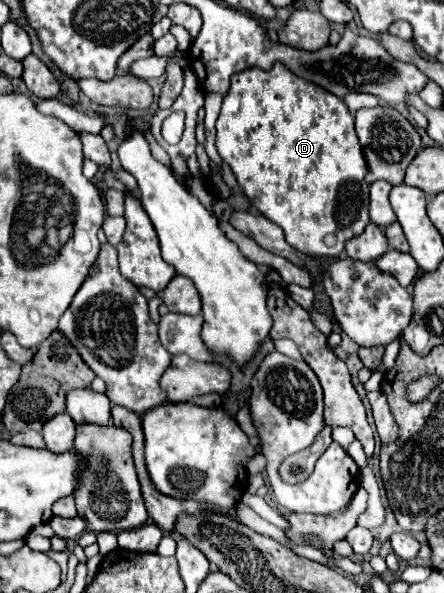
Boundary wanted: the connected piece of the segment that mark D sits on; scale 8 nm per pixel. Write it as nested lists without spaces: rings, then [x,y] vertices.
[[[276,63],[268,71],[252,67],[252,69],[246,69],[242,73],[236,73],[232,77],[232,85],[230,85],[228,93],[224,95],[222,111],[220,111],[220,117],[216,121],[216,149],[218,149],[220,157],[230,165],[232,173],[236,175],[240,189],[248,195],[250,203],[266,219],[270,219],[272,223],[282,227],[286,241],[302,253],[308,253],[312,257],[338,257],[344,251],[346,241],[360,235],[364,231],[364,227],[370,223],[370,217],[368,217],[368,183],[364,181],[368,167],[366,167],[366,161],[362,157],[362,149],[360,149],[360,143],[358,143],[358,137],[354,131],[354,115],[348,111],[348,107],[344,105],[342,99],[328,93],[326,89],[320,89],[320,85],[312,85],[310,81],[304,81],[302,77],[292,75],[292,71],[282,63]]]

